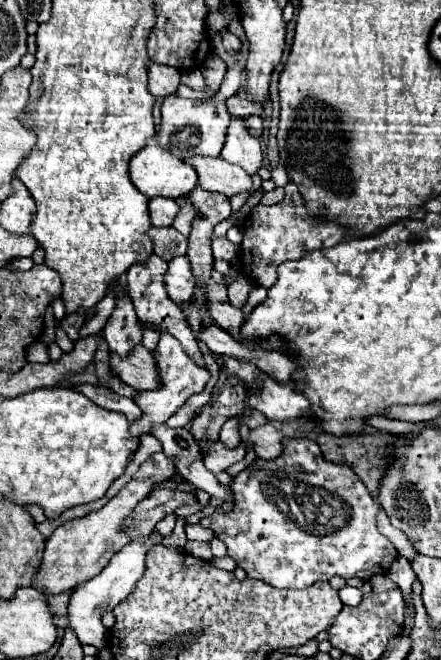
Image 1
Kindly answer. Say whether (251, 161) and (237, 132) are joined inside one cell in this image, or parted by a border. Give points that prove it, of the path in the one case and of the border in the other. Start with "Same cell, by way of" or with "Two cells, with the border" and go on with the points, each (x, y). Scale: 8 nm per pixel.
Same cell, by way of (252, 152)

